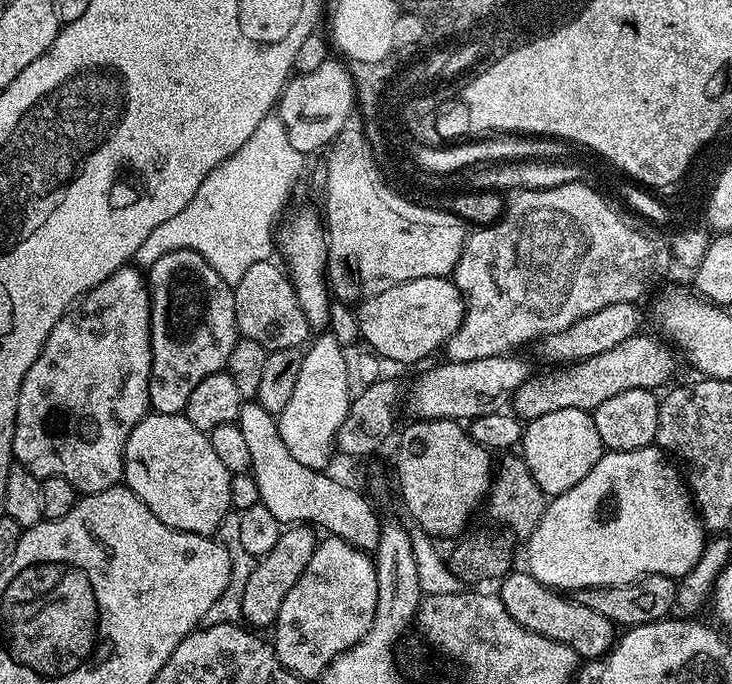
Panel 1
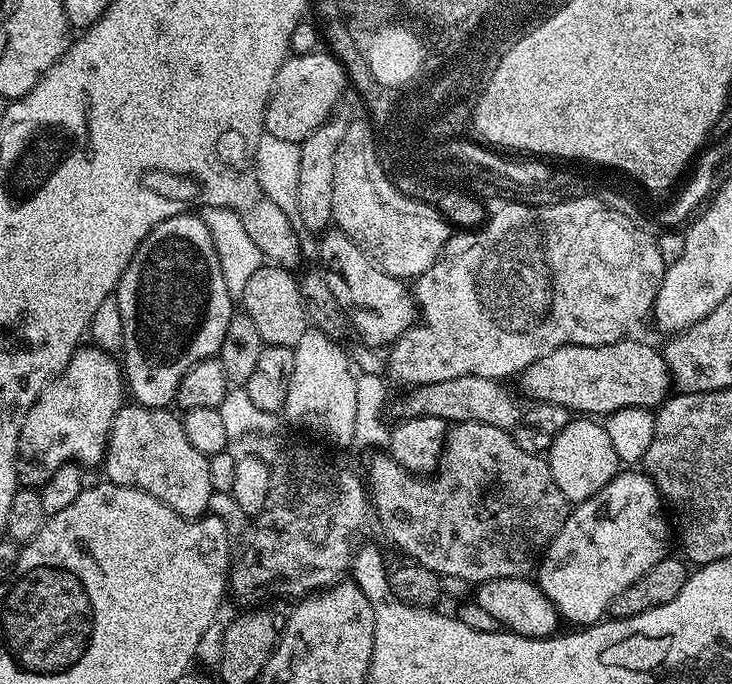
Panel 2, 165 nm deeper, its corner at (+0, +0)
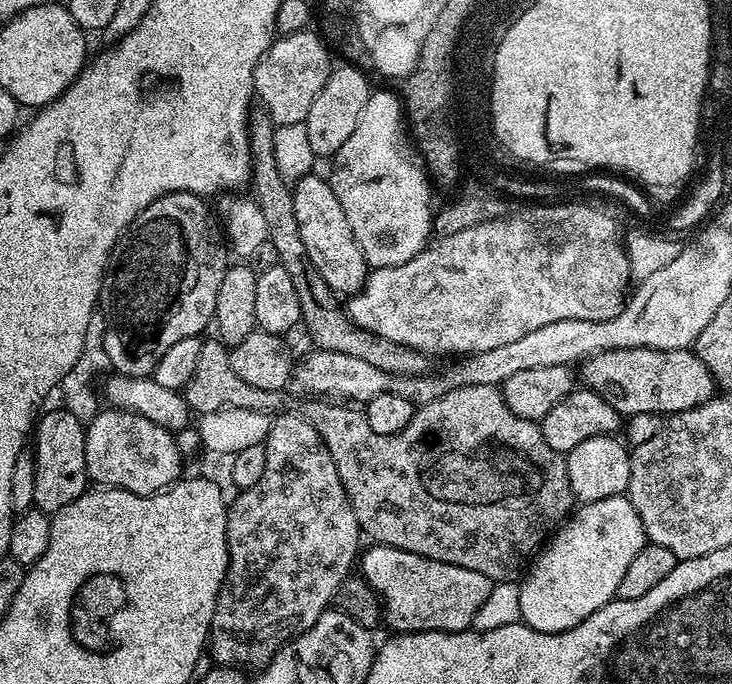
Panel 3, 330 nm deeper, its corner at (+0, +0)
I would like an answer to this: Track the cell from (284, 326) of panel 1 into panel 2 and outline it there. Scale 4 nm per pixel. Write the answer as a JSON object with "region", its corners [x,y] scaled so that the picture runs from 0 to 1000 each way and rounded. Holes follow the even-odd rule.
{"region":[[[362,385],[336,412],[336,424],[325,434],[333,443],[332,461],[347,471],[352,488],[362,504],[391,506],[400,510],[411,499],[413,488],[423,478],[421,461],[415,452],[415,437],[410,428],[408,408],[391,392],[378,392],[376,386]]]}

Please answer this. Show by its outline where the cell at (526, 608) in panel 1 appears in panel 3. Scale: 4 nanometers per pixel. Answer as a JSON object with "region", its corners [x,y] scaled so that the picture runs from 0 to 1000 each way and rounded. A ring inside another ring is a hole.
{"region":[[[514,795],[496,803],[489,836],[522,885],[522,906],[541,927],[637,924],[667,874],[669,849],[658,839]],[[508,800],[508,801],[503,801]]]}

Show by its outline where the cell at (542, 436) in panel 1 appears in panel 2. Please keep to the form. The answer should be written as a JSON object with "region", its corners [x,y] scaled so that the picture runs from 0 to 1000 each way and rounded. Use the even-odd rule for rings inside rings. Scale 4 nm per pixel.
{"region":[[[814,611],[777,613],[776,621],[749,654],[746,671],[751,693],[757,693],[757,705],[762,705],[762,716],[768,716],[768,722],[781,740],[817,722],[817,716],[833,706],[850,684],[844,664],[839,664],[833,635],[828,635],[824,618]]]}

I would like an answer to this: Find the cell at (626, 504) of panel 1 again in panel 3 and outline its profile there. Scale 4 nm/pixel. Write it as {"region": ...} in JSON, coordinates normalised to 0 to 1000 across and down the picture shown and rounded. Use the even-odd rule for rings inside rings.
{"region":[[[857,724],[835,725],[788,741],[775,765],[747,791],[746,800],[720,832],[710,854],[710,906],[731,924],[758,927],[788,918],[795,908],[805,906],[818,889],[829,889],[843,876],[844,857],[861,833],[861,825],[880,803],[881,794],[880,770],[872,757],[872,746],[866,746]]]}

